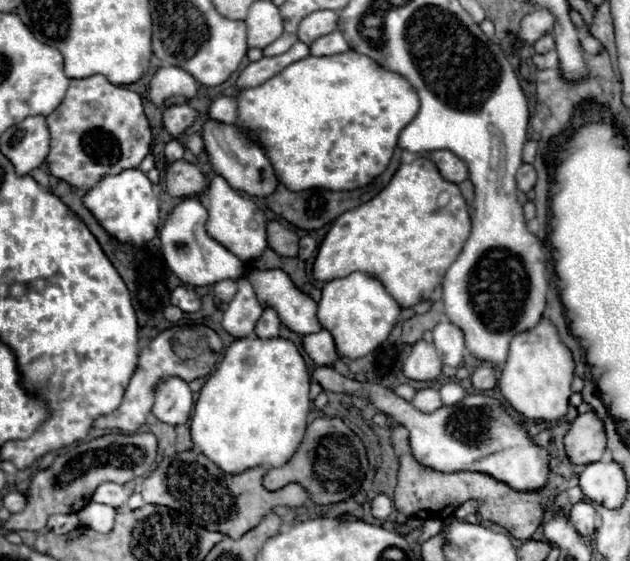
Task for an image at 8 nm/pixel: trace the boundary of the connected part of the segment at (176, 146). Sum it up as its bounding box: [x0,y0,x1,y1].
[165,140,185,162]

